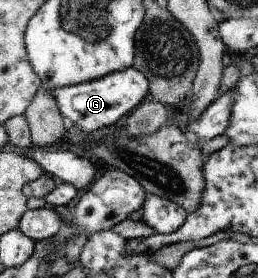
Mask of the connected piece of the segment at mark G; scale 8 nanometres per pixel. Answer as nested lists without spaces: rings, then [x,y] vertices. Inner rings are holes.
[[[133,67],[110,73],[109,76],[88,81],[86,84],[70,85],[68,88],[57,88],[52,91],[51,95],[57,101],[59,111],[67,124],[91,132],[117,124],[150,98],[149,78]]]

